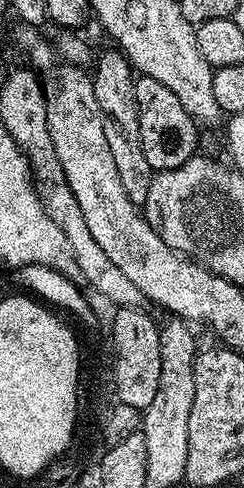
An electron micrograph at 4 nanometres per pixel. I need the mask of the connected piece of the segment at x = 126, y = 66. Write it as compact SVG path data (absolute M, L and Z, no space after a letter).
M114 47L102 54L98 66L92 69L96 103L100 103L103 118L112 126L107 128L106 134L112 159L116 163L116 172L120 174L120 183L128 199L132 199L134 205L142 207L148 199L148 187L152 187L156 171L148 163L148 159L144 159L144 147L140 143L140 119L136 111L135 78L130 77L130 73L132 74L130 60Z

